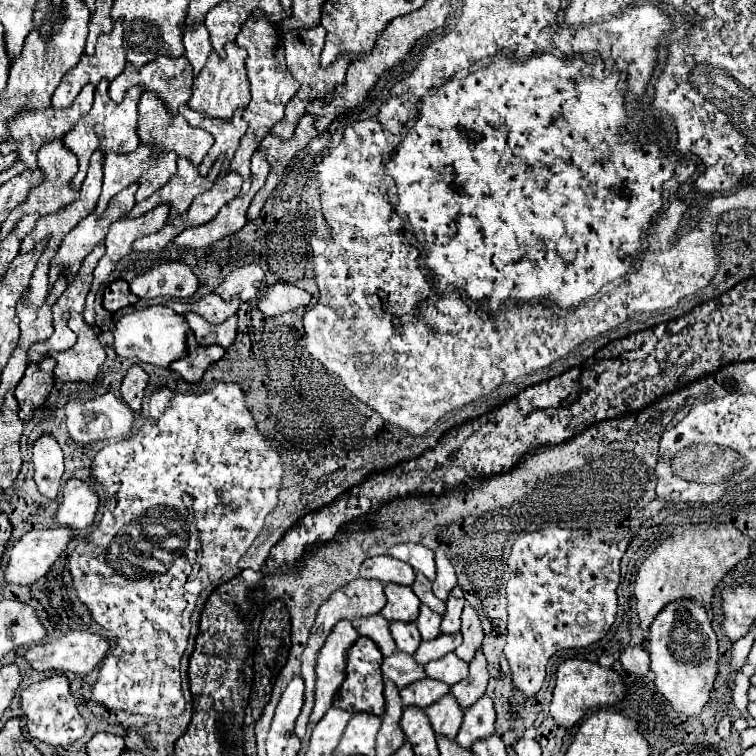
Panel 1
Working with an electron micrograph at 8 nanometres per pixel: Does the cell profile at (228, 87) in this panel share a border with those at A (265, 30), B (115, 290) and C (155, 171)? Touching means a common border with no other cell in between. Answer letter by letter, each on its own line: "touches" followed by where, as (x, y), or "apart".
A: touches (246, 71)
B: apart
C: apart

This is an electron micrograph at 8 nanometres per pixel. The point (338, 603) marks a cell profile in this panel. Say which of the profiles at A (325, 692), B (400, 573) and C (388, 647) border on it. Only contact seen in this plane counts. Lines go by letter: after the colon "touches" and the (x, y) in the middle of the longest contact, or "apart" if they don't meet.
A: touches (316, 661)
B: touches (373, 578)
C: touches (365, 615)

